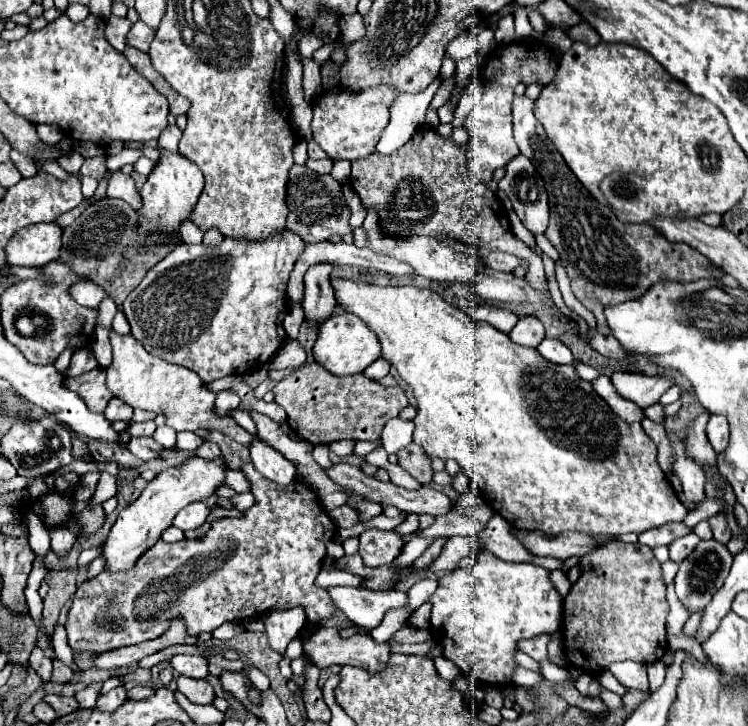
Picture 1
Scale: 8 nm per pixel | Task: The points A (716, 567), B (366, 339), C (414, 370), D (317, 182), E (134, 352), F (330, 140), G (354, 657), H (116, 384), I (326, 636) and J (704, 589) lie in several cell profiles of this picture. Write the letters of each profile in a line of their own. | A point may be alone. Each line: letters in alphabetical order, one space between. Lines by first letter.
A J
B
C
D
E H
F
G I

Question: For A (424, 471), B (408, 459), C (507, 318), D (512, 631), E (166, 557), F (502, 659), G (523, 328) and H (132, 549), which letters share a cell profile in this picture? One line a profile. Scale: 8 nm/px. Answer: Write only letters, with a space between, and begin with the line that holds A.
A B
C
D F
E
G
H

